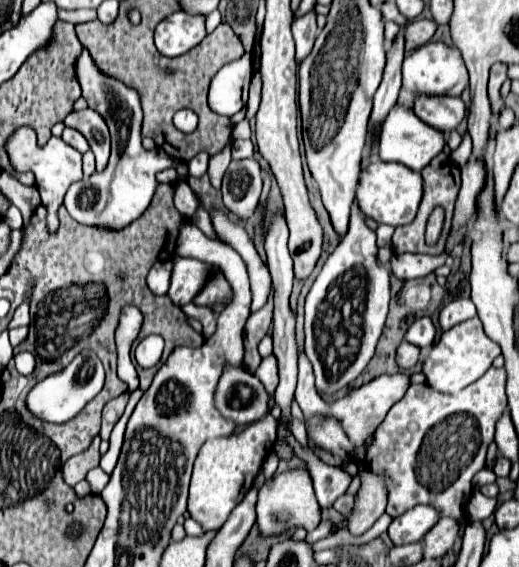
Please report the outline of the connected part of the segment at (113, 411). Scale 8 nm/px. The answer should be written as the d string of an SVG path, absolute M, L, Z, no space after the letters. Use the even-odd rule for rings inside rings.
M124 392L122 396L110 400L110 402L104 406L102 411L102 430L100 430L100 438L102 438L102 440L108 440L114 424L116 424L118 418L122 416L126 404L128 404L128 392Z

